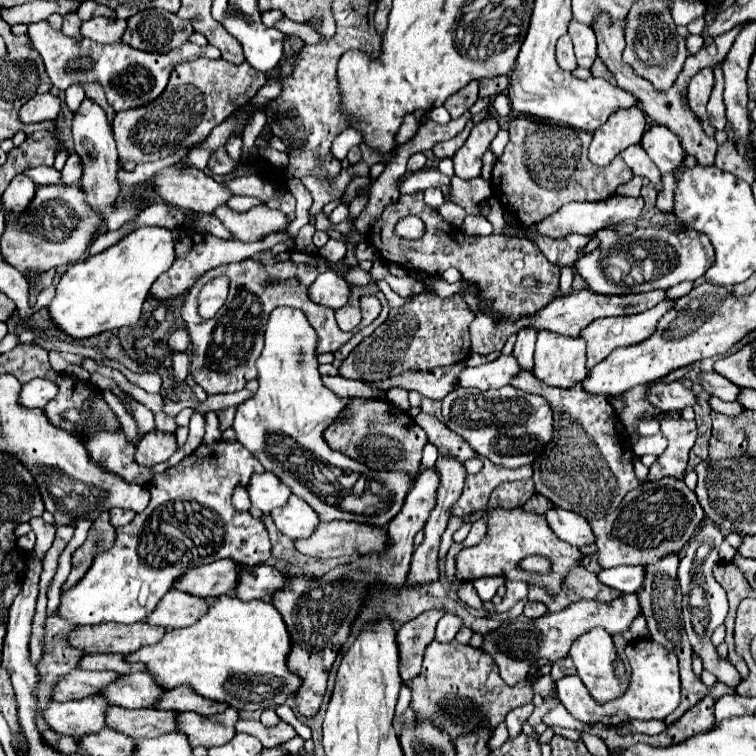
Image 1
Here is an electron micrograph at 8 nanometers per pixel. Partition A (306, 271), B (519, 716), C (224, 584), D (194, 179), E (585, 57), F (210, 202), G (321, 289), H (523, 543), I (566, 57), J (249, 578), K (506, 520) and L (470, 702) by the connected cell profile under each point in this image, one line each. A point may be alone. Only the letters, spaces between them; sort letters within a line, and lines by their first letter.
A
B
C
D F
E
G
H K
I
J
L

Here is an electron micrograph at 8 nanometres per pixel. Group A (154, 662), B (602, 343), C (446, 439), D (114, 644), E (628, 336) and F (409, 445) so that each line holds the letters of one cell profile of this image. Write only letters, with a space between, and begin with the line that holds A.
A
B E
C
D
F

